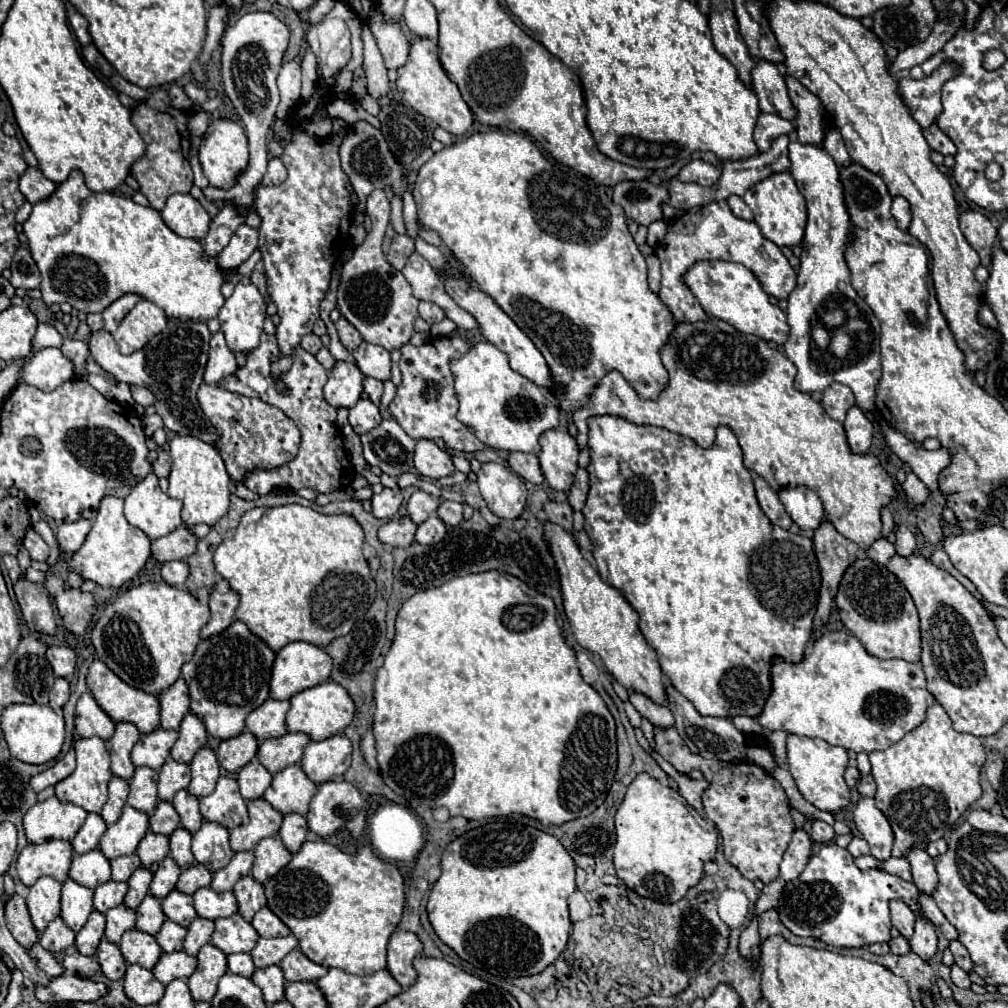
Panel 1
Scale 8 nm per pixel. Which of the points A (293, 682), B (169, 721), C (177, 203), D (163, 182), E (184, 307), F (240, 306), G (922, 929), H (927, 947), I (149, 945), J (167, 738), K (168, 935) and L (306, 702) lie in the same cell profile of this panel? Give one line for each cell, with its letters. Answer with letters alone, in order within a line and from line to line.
A
B
C
D
E
F
G H
I
J
K
L

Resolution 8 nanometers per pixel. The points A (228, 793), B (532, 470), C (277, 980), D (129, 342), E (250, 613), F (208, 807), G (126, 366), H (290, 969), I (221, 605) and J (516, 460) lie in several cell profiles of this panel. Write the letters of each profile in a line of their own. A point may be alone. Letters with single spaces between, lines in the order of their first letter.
A F
B J
C
D
E
G
H
I

